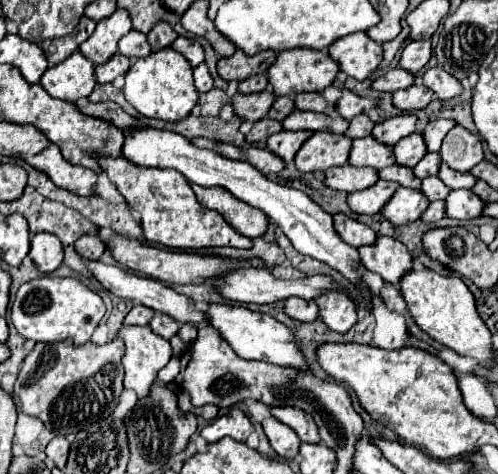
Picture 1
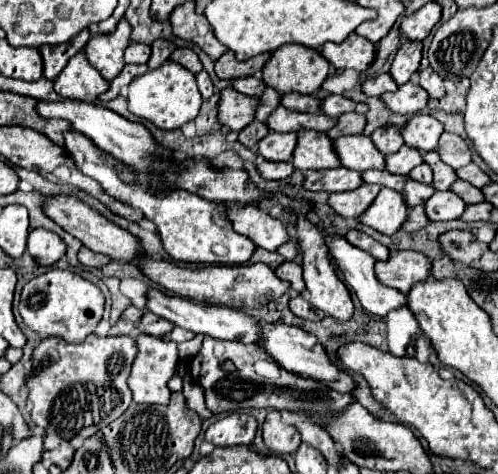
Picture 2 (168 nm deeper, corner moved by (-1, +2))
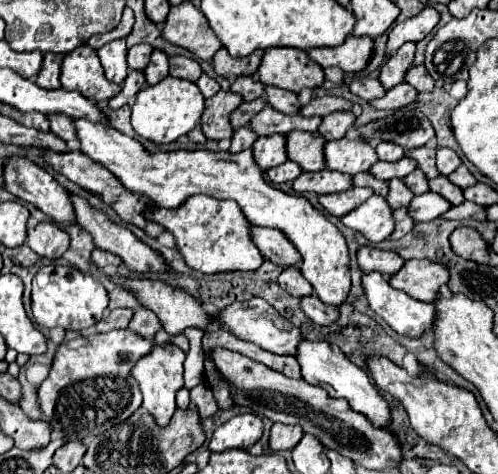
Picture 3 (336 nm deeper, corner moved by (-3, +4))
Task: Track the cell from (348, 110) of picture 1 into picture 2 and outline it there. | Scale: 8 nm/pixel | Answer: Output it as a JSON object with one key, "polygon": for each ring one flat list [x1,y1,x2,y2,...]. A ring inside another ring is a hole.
{"polygon":[[329,95,321,101,321,113,329,115,329,117,339,117,341,113,347,111,355,111,355,105,351,99,345,99,343,95]]}

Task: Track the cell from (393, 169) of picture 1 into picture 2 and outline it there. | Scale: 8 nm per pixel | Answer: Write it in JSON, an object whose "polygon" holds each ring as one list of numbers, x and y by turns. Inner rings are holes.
{"polygon":[[363,171,361,173,361,179,365,183,377,183,381,187,389,187,393,191,403,191,403,185,405,185,405,177,397,177,393,173,385,173,385,171]]}

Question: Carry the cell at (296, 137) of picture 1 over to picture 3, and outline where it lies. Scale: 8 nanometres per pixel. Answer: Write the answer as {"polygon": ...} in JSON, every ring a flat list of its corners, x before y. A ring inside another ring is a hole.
{"polygon":[[267,135,267,137,259,137,255,141,253,157,261,171,267,171,267,169,287,161,285,143,287,143,285,135]]}

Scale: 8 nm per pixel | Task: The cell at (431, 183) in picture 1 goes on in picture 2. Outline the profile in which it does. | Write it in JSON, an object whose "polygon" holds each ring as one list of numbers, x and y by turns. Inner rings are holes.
{"polygon":[[409,179,409,181,405,183,405,187,403,187,403,197,405,197,407,205,413,207,413,205,421,205,421,203,425,201,425,197,433,195,433,191,435,191,435,189,433,189,431,185,417,183,417,181]]}

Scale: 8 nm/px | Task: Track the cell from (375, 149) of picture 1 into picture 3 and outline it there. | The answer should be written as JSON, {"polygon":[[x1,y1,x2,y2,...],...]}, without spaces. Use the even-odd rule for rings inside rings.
{"polygon":[[347,137,325,143,325,161,329,169,355,175,369,171,379,157,367,141,351,141]]}

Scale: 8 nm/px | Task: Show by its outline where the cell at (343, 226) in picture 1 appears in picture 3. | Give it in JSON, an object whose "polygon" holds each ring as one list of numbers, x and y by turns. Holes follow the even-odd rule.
{"polygon":[[369,245,359,247,357,261,363,271,379,271,383,275,393,275,403,265,403,259,395,255,393,251,383,251,383,249,369,247]]}

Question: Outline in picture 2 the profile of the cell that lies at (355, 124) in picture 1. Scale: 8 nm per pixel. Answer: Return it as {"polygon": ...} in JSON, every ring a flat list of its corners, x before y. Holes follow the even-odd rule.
{"polygon":[[343,113,337,117,337,123,333,129,327,131,331,139,337,139,341,135,357,135,365,129,365,115,359,113]]}

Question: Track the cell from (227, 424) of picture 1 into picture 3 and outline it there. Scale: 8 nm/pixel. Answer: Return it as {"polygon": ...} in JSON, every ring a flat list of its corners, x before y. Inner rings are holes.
{"polygon":[[255,413,235,415,231,421,223,423,223,427,213,433,209,449,219,453,227,449,249,449,261,439,261,433,263,423]]}

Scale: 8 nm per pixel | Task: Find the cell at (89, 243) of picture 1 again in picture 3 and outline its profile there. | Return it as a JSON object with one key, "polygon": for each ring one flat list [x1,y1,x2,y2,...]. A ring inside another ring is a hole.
{"polygon":[[95,247,93,253,91,253,91,263,93,263,95,267,103,269,105,265,119,265,121,259,119,259,117,255,111,255,109,251,99,251,99,247]]}

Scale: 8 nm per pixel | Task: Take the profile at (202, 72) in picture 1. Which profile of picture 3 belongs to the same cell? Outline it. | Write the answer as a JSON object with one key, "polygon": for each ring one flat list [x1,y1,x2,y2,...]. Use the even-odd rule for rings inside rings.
{"polygon":[[205,73,199,77,197,85,199,85,203,97,213,97,213,95,219,91,219,83,217,83,215,79,211,79,209,75,205,75]]}

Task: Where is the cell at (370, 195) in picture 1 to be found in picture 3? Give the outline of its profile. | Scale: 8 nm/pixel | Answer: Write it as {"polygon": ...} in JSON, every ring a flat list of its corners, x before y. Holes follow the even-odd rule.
{"polygon":[[353,187,341,193,329,193,329,195,321,195,319,203,325,207,325,211,329,211,335,217,343,217,347,213,351,213,355,207,359,207,361,203,365,203,369,197,373,195,373,191,369,187]]}

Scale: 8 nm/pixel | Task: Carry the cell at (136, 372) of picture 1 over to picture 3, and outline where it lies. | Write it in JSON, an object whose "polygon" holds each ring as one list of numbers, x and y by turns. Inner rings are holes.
{"polygon":[[167,343,167,345,153,345,151,353,147,353,143,359,137,361,137,365,133,367,131,371,131,377,139,383,139,389,143,393,143,409,149,411,155,421,159,423,159,427,167,425,175,411,175,393,183,387,183,361,185,361,185,353,173,345,173,343]]}

